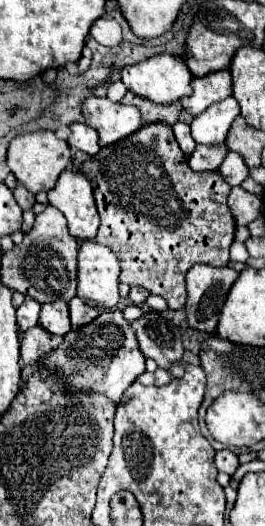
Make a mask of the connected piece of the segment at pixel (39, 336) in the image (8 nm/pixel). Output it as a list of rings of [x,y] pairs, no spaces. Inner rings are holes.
[[[39,324],[33,326],[31,330],[23,332],[23,338],[21,338],[23,364],[31,364],[31,360],[39,360],[39,356],[43,356],[43,352],[51,352],[51,348],[57,348],[59,340],[63,340],[63,338],[47,332]]]

